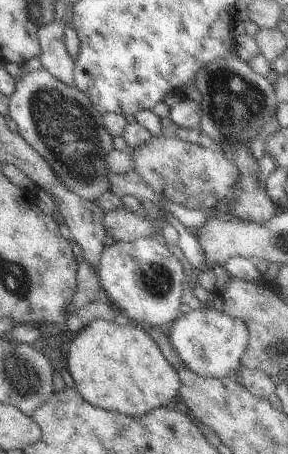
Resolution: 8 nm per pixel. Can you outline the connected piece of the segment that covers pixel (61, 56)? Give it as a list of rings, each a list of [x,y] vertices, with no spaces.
[[[60,18],[41,27],[41,31],[37,30],[38,45],[41,49],[38,58],[45,70],[71,87],[75,81],[75,64],[65,45],[65,27],[67,24]]]

